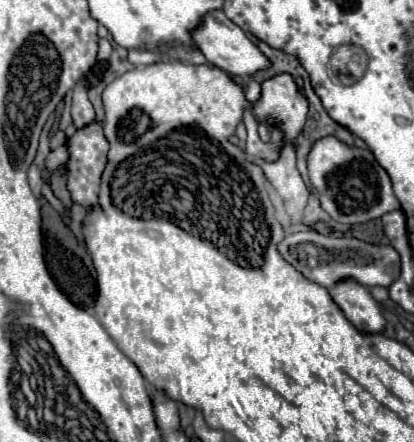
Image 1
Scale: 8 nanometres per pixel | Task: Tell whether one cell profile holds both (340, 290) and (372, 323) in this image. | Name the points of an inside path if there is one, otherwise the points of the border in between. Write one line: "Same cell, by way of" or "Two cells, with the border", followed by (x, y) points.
Same cell, by way of (372, 309)

